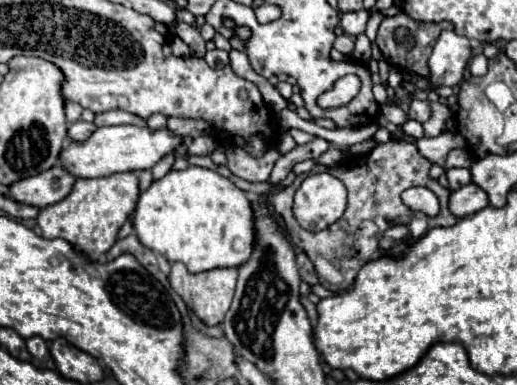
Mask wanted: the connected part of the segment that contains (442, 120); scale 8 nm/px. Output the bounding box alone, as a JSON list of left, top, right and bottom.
[423,102,453,137]

